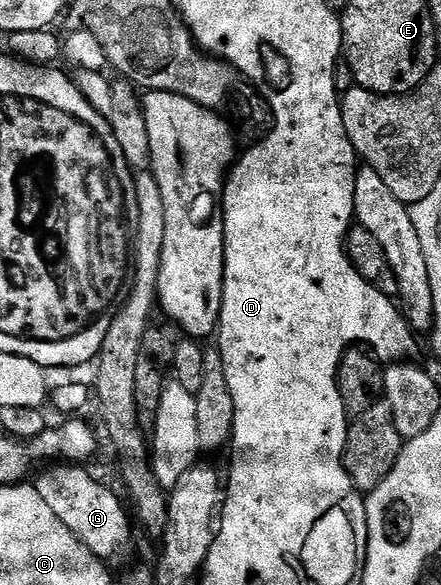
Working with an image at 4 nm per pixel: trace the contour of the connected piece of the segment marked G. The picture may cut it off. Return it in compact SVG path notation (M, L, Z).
M50 465L46 472L43 473L42 476L36 480L36 486L38 488L38 492L40 493L40 497L44 497L44 501L47 505L49 505L52 509L52 513L56 513L56 517L60 517L60 521L64 521L64 525L68 525L68 529L82 544L84 544L89 551L93 553L97 559L101 559L103 561L111 561L110 559L114 559L117 555L122 555L125 553L126 550L130 547L130 523L132 527L132 519L131 516L128 514L127 508L124 506L122 508L122 503L120 500L117 499L116 496L113 495L112 492L109 491L108 488L105 487L104 484L101 483L98 479L93 479L92 476L89 475L88 472L85 470L87 469L85 466L82 465Z

